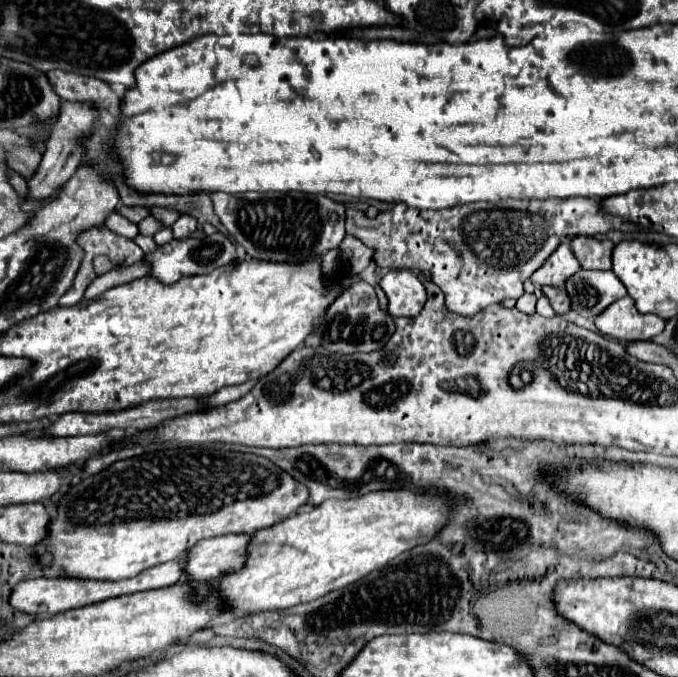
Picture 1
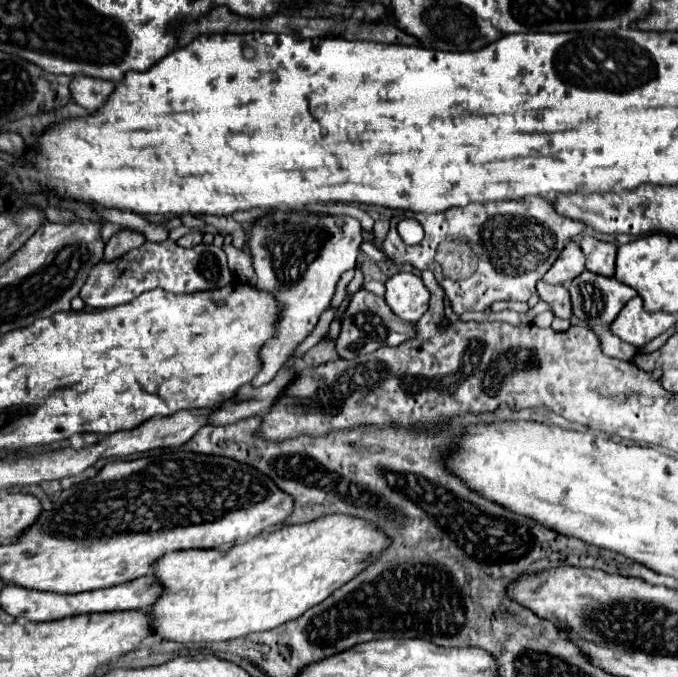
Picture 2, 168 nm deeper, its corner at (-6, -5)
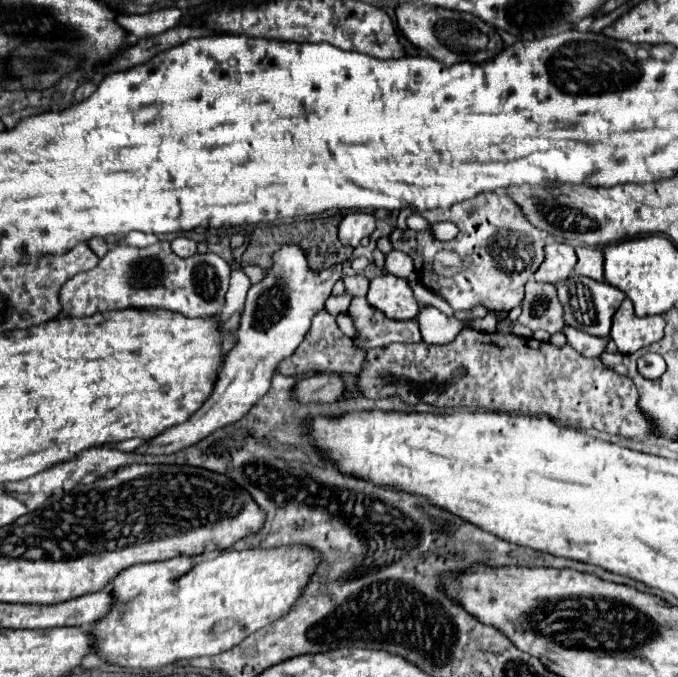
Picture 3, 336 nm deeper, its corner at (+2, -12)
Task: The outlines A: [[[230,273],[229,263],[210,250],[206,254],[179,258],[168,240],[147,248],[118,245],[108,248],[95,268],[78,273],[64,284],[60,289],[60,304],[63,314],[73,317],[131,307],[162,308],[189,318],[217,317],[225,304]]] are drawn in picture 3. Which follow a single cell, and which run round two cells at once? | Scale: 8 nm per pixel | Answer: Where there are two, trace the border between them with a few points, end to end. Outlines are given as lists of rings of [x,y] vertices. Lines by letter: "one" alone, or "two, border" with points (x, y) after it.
A: one

